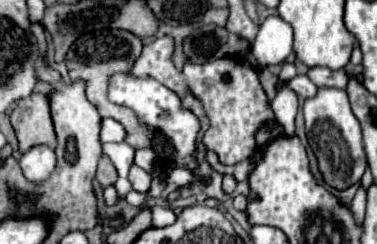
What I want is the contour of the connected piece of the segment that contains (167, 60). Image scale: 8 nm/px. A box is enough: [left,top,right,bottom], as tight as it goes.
[129,37,273,165]

